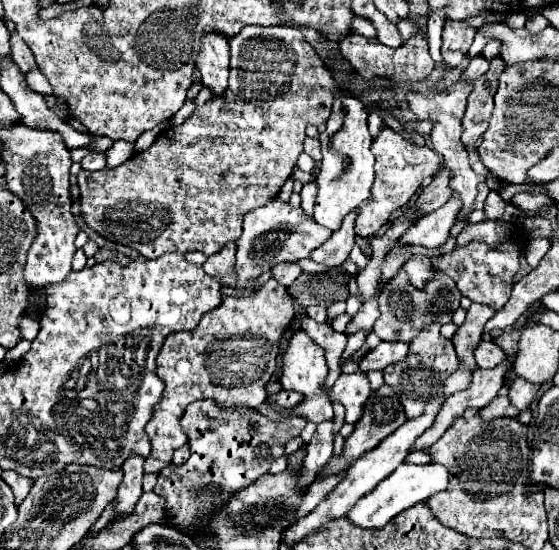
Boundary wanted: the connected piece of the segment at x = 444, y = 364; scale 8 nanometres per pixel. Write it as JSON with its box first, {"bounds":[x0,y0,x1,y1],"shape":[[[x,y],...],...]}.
{"bounds":[383,325,459,419],"shape":[[[429,325],[427,329],[423,329],[423,333],[419,333],[419,337],[415,337],[415,341],[409,343],[407,357],[399,361],[399,365],[389,365],[383,371],[383,375],[385,375],[385,383],[391,389],[395,389],[397,397],[401,399],[405,417],[411,419],[423,415],[427,401],[443,393],[443,381],[451,373],[455,373],[455,367],[459,367],[459,359],[455,355],[453,343],[441,335],[441,325]]]}

